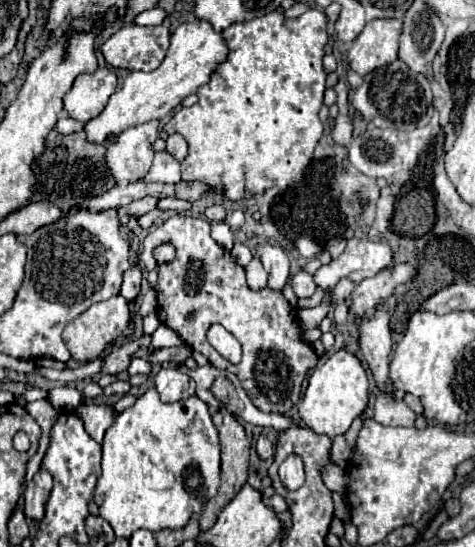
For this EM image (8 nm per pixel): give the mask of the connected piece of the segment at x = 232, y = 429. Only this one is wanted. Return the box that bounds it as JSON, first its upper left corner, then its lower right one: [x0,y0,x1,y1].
[200,412,250,530]

